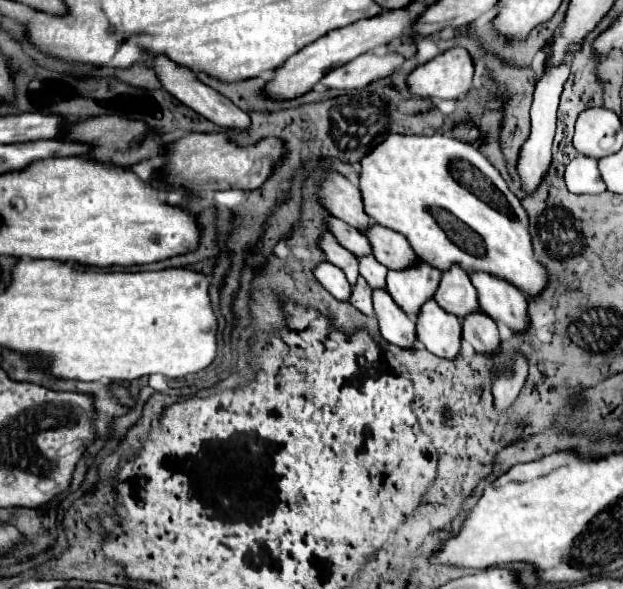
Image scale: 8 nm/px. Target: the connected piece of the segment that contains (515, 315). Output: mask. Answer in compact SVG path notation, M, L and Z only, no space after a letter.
M483 271L469 273L469 279L477 289L483 313L487 313L495 321L505 323L511 331L519 333L527 329L527 301L517 287Z

